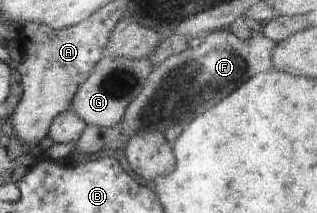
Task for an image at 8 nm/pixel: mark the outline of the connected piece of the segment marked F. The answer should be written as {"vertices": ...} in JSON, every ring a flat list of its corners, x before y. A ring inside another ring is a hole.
{"vertices":[[229,30,214,31,203,36,199,46,187,46,187,38,179,38,179,54,173,54,152,68,152,72,145,78,141,91,137,97,127,106,123,119,111,127,94,127,86,125,81,137,77,139,75,149,70,153,70,158,77,157,82,153,94,154,97,152,107,152,108,150,124,150,128,139,139,132,163,133,169,126,174,126,180,119,189,123,191,118,196,117,196,112,202,114,207,110,207,106,215,106,217,102,223,100,223,96,231,94,231,90,238,88,242,83,253,77,253,74,262,71,271,71,272,51,277,43,267,39,262,34,252,37,248,41,237,39]]}

